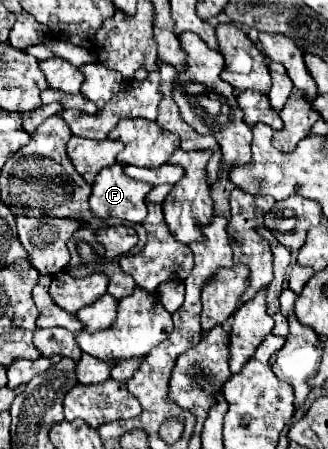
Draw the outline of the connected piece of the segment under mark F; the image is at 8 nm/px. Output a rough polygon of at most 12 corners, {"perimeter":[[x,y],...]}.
{"perimeter":[[115,164],[95,176],[89,206],[101,220],[137,224],[149,184]]}

